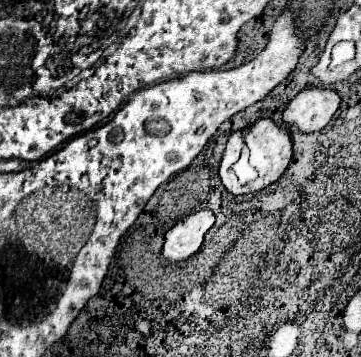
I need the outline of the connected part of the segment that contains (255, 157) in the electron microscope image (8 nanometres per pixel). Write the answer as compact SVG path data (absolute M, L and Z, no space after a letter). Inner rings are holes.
M262 118L254 122L250 128L230 134L218 174L222 178L224 188L230 194L240 196L240 194L262 190L272 182L276 182L288 168L290 160L292 160L292 142L288 130L276 126L270 118ZM245 144L246 148L244 148Z

